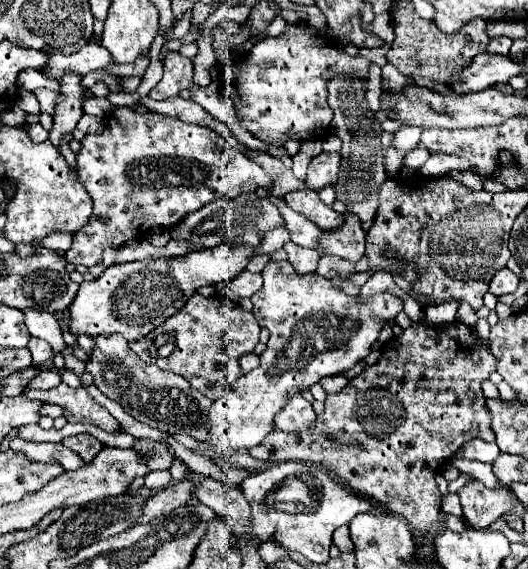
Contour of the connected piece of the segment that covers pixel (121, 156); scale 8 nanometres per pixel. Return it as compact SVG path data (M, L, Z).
M119 107L117 111L113 111L101 135L85 135L81 151L77 155L77 173L81 175L81 185L93 199L93 215L83 229L73 236L65 259L69 263L85 267L97 265L101 261L103 249L121 247L133 237L143 237L147 231L157 227L169 229L177 225L185 215L201 209L221 195L235 197L259 187L273 187L273 181L263 167L259 167L253 159L235 153L229 143L211 127L183 123L175 117L159 113L139 115L129 107Z

